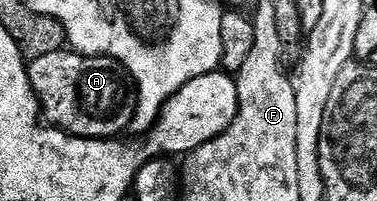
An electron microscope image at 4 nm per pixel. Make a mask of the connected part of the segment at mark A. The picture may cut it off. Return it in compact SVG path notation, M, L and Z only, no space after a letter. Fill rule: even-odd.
M62 48L53 51L53 55L41 55L41 59L30 61L27 74L39 97L39 108L48 126L62 129L73 137L96 139L115 139L118 133L126 134L130 130L137 97L133 92L133 82L120 61L111 57L85 57L82 53Z

